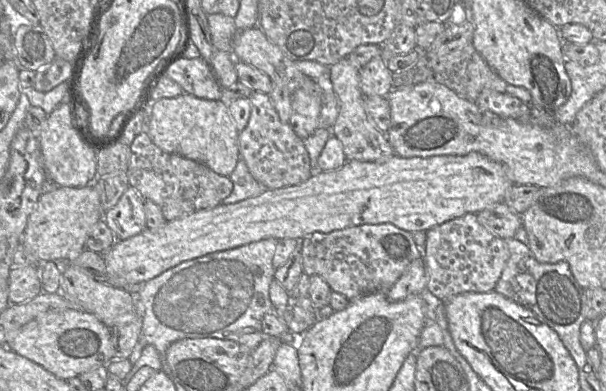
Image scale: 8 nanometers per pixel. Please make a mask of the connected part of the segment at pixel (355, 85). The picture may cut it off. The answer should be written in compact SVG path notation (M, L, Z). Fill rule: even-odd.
M345 58L328 68L324 80L315 81L327 83L339 100L339 114L331 128L331 133L332 136L336 137L342 143L347 160L363 162L386 161L395 155L395 152L386 134L375 126L369 116L364 103L364 95L360 89L359 69Z

